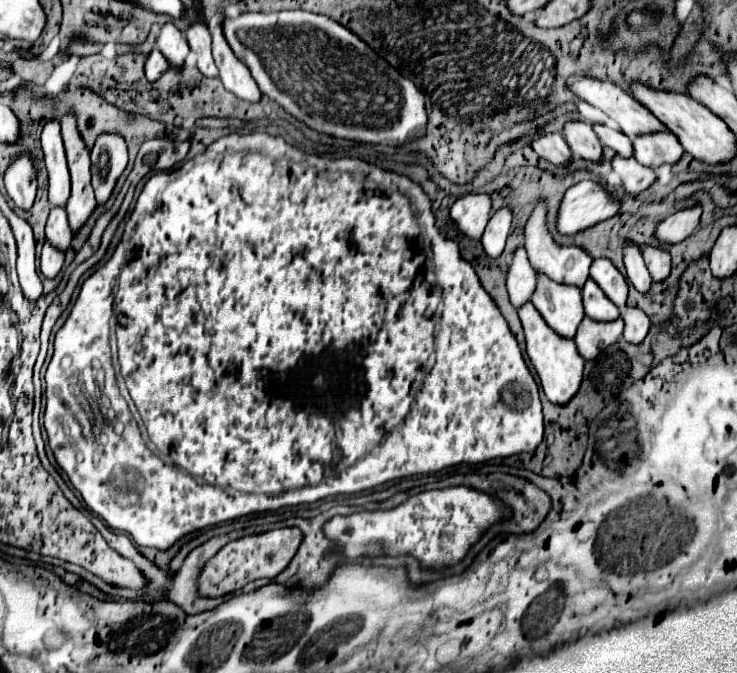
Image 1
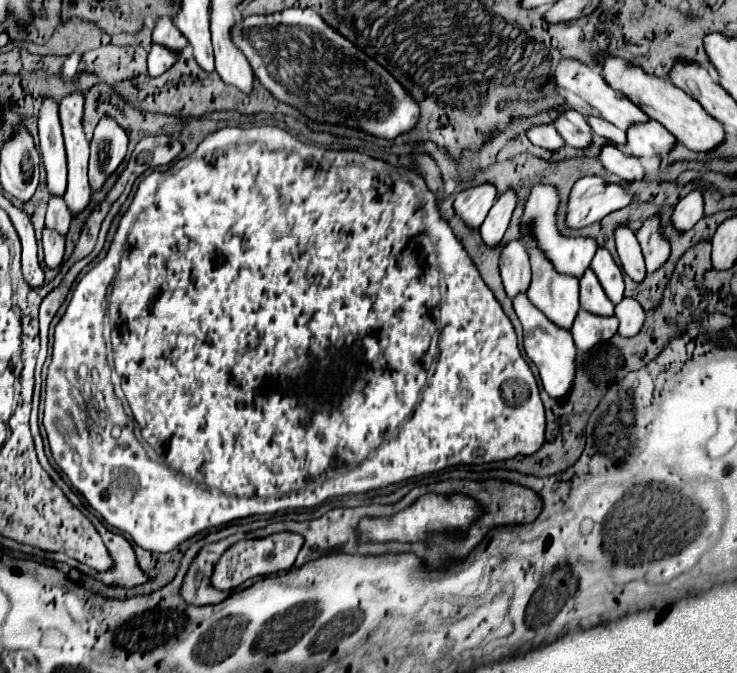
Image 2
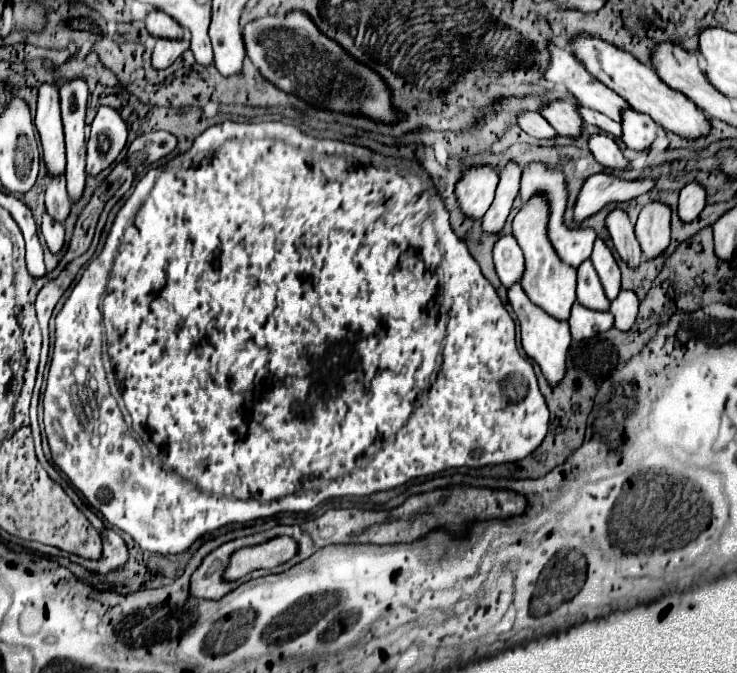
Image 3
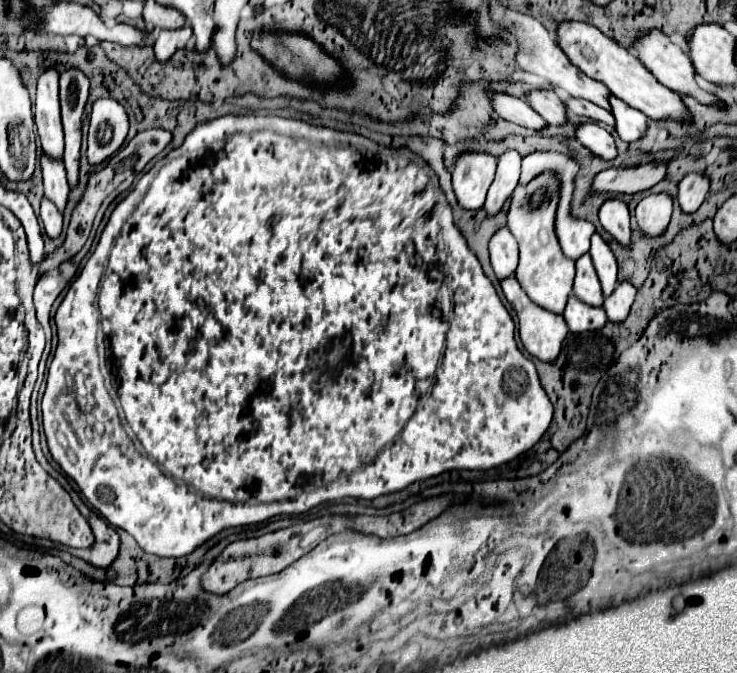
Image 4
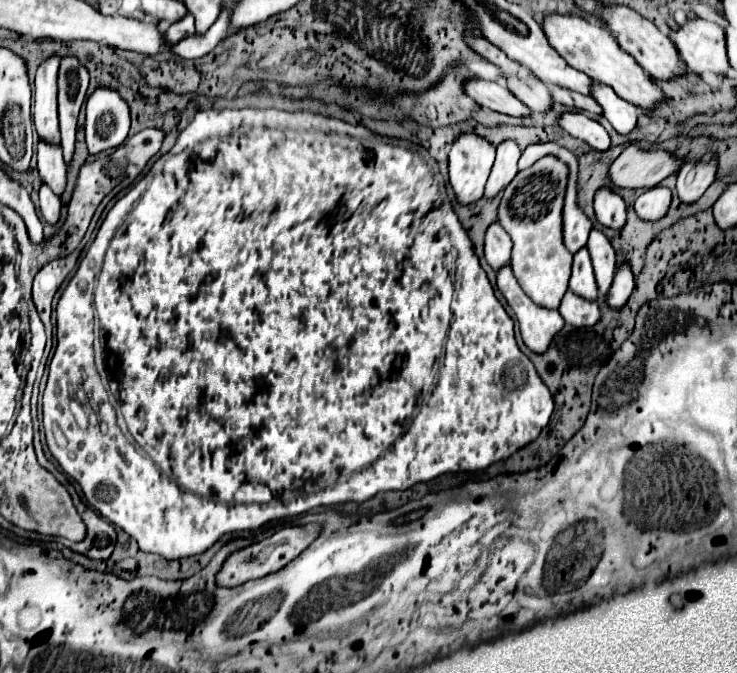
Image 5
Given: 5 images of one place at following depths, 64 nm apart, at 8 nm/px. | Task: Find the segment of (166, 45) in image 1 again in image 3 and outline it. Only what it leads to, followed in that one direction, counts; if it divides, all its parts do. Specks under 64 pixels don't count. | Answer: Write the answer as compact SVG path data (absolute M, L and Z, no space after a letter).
M160 10L146 14L146 28L152 36L164 36L164 38L184 36L184 30L180 28L180 24L176 24L176 20L172 20L172 16L168 16L166 12L160 12Z

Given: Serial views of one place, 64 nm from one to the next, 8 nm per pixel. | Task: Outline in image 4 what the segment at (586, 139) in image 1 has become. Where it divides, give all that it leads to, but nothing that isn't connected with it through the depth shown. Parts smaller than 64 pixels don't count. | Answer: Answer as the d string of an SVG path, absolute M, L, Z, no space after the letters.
M532 90L526 94L526 102L548 122L548 124L564 124L566 122L566 106L552 90Z

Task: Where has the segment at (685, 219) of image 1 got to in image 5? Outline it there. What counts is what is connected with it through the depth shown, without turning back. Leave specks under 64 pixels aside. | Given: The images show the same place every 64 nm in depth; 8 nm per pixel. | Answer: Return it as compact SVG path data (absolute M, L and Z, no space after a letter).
M712 156L710 160L700 158L700 160L688 160L680 170L678 170L678 182L676 182L676 192L682 202L690 204L696 202L706 188L712 184L716 178L718 170L718 158Z

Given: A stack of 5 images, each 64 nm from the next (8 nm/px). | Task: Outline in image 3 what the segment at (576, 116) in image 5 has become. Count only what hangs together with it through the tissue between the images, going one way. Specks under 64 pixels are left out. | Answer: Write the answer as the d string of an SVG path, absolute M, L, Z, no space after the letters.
M594 134L588 140L588 148L594 158L606 168L628 168L630 162L624 158L622 150L618 148L616 140L608 134Z

